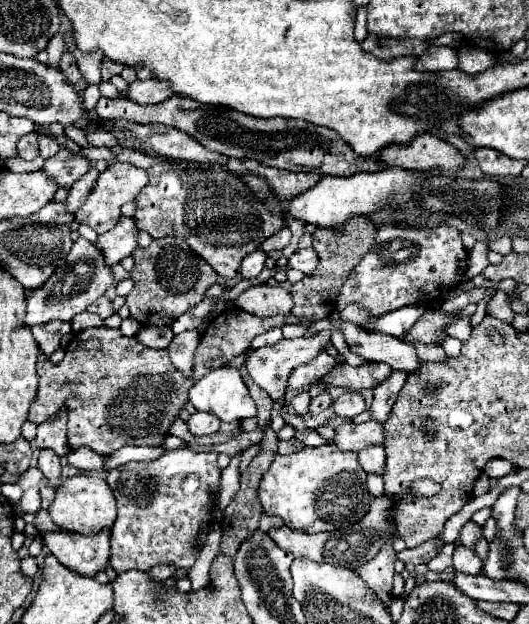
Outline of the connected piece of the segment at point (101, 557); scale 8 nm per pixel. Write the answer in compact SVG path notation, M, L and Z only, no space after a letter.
M58 530L58 532L46 532L42 540L48 546L48 550L60 560L60 564L64 564L70 570L82 572L84 576L94 576L98 570L104 570L108 564L110 536L112 536L110 530L100 530L96 534L78 534L78 532Z

